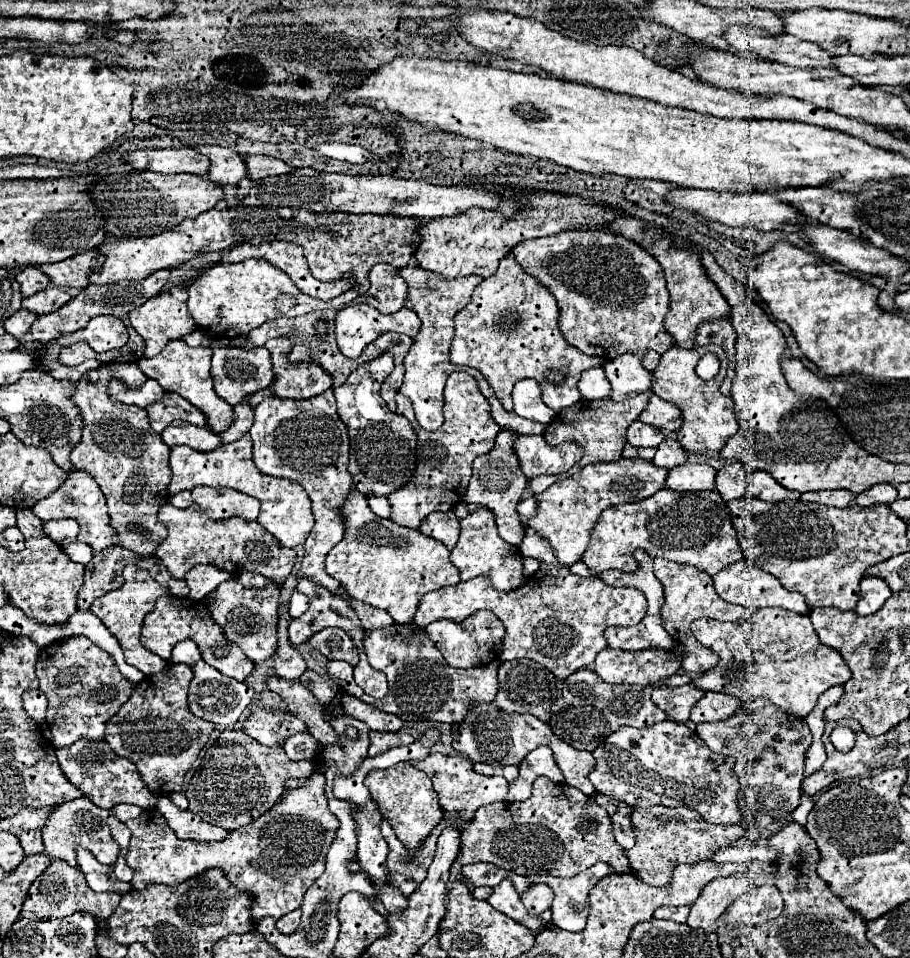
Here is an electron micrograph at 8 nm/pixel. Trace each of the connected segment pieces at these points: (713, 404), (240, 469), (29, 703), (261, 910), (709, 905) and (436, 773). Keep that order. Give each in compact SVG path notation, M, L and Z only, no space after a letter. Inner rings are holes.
M703 345L703 347L695 347L695 349L679 349L679 347L671 347L667 353L661 355L661 363L659 369L653 371L655 375L655 385L653 385L653 393L657 397L661 397L663 401L673 403L683 417L681 427L675 431L675 439L679 441L679 445L685 451L693 451L693 453L707 453L707 451L721 451L727 443L727 439L731 439L737 433L737 421L735 421L735 405L731 401L731 397L725 397L719 387L725 379L725 371L727 371L727 357L725 351L717 345ZM707 353L715 353L719 355L721 361L721 369L719 375L711 381L703 381L701 377L695 375L695 365L697 361L707 355Z
M245 433L241 439L221 445L213 451L197 451L187 445L177 445L171 449L171 471L173 479L169 483L169 495L175 495L185 489L193 489L199 485L209 487L229 487L237 489L241 493L247 493L251 497L257 497L261 501L261 513L257 521L283 545L289 549L295 549L297 545L303 545L309 531L313 529L313 511L311 511L311 499L303 491L303 487L289 479L269 477L263 475L255 463L251 461L251 435Z
M39 689L25 691L23 693L23 709L27 711L27 715L37 725L43 725L45 723L45 713L47 713L47 697Z
M315 771L307 787L293 789L251 825L231 831L223 841L181 841L157 809L145 809L143 815L127 821L131 829L127 863L135 869L131 885L135 889L155 883L179 885L209 869L221 869L239 891L249 895L253 923L259 923L263 917L279 919L299 909L305 889L323 873L325 853L339 827L339 821L327 807L325 783L323 773Z
M729 875L713 879L703 887L697 901L691 905L691 913L687 919L689 927L701 927L705 931L717 931L717 919L723 909L739 895L751 891L755 887L755 879L745 875Z
M433 753L423 761L413 761L413 765L417 769L421 769L423 773L427 773L427 777L431 779L433 789L439 795L439 805L447 813L459 815L465 821L469 821L475 815L475 809L479 809L481 805L505 801L507 793L509 793L509 783L505 777L479 775L473 771L473 763L469 759L463 759L463 757L447 757L443 753Z

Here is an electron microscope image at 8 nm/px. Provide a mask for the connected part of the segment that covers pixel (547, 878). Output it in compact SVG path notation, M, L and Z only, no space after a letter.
M595 863L571 879L553 875L535 875L535 883L547 883L555 891L555 901L551 905L553 925L567 931L583 931L587 921L587 893L593 889L595 881L613 873L607 863Z

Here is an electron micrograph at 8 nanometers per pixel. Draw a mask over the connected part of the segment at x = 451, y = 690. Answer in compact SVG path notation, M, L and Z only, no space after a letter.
M393 625L381 631L367 631L365 653L373 669L379 669L389 679L389 693L383 699L365 695L365 691L353 679L353 665L347 661L327 661L329 677L337 679L347 695L353 695L385 713L403 717L405 721L439 721L457 723L467 717L471 705L491 703L497 695L497 667L499 661L485 667L455 669L449 667L443 655L431 645L425 629L417 625Z

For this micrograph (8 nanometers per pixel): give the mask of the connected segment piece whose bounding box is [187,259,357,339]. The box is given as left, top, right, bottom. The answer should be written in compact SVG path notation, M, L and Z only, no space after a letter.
M247 259L241 263L203 267L199 275L187 281L187 293L191 317L195 319L197 327L213 339L229 337L229 333L231 339L247 335L251 329L277 317L299 317L321 309L343 309L345 305L357 299L355 287L329 301L303 295L283 271L271 267L271 263L263 259Z

